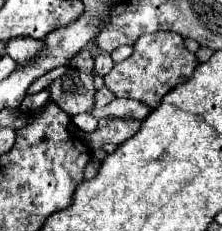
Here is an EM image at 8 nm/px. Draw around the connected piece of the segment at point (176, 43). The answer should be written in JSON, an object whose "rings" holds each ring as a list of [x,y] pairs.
{"rings":[[[159,31],[153,35],[143,35],[133,45],[133,55],[113,65],[113,69],[105,75],[105,87],[113,91],[115,97],[137,99],[155,109],[171,89],[175,89],[179,83],[187,81],[193,75],[197,65],[197,57],[187,51],[183,39],[177,33]]]}

